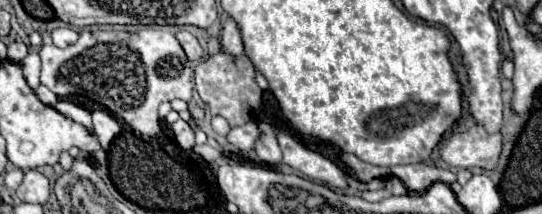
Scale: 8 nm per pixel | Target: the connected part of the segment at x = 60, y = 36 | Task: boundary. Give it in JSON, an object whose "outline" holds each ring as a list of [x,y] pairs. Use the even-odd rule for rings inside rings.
{"outline":[[[55,29],[53,31],[53,43],[57,45],[57,47],[69,47],[71,43],[75,43],[77,41],[77,31],[73,31],[73,29]]]}

